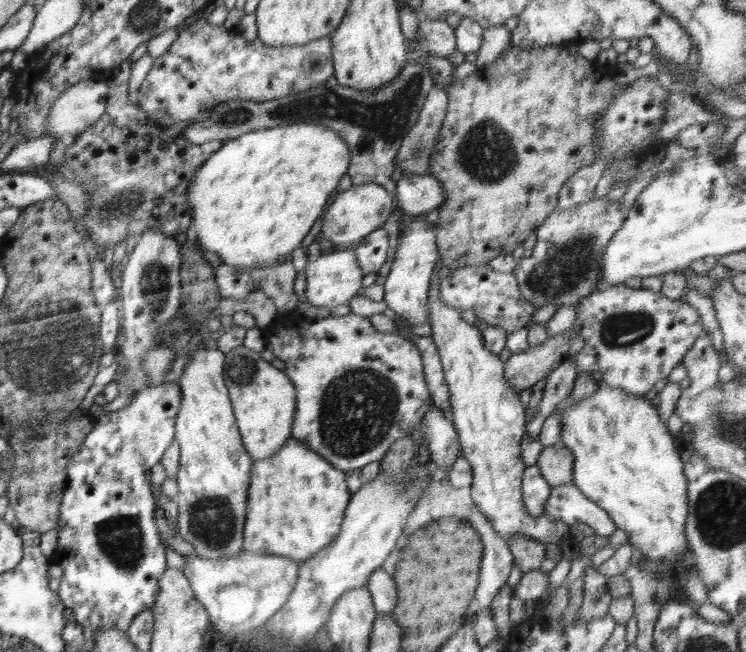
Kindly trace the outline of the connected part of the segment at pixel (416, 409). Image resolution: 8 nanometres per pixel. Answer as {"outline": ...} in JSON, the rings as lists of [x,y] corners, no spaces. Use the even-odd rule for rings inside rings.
{"outline":[[[352,312],[345,316],[311,320],[310,324],[300,320],[294,326],[278,326],[276,332],[280,332],[280,340],[271,340],[270,343],[276,358],[286,365],[283,372],[296,388],[291,436],[306,443],[306,447],[345,473],[380,461],[396,440],[416,428],[431,405],[421,355],[414,340],[405,333],[405,326],[410,324],[402,316],[396,316],[394,322],[399,328],[398,334],[380,332],[372,326],[369,317]]]}

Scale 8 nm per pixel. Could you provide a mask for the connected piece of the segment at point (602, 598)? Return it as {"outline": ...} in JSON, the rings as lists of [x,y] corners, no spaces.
{"outline":[[[589,565],[584,569],[583,602],[578,612],[580,621],[590,621],[608,615],[610,604],[615,599],[608,590],[607,576]]]}

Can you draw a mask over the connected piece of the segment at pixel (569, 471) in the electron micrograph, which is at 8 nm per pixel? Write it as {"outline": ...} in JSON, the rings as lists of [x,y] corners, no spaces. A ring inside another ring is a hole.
{"outline":[[[560,440],[552,446],[543,447],[535,465],[550,487],[554,488],[573,482],[574,459],[570,448],[566,448]]]}

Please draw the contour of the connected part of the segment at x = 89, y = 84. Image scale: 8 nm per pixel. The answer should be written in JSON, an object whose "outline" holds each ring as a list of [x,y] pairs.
{"outline":[[[80,81],[73,87],[67,88],[64,94],[55,100],[48,112],[48,118],[46,118],[48,132],[46,134],[54,135],[56,138],[60,138],[64,134],[76,136],[92,126],[104,113],[107,92],[108,87],[104,81]]]}

